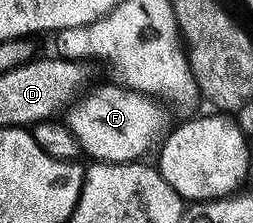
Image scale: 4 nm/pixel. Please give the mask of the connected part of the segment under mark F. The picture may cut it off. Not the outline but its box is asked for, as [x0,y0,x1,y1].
[65,82,168,164]

